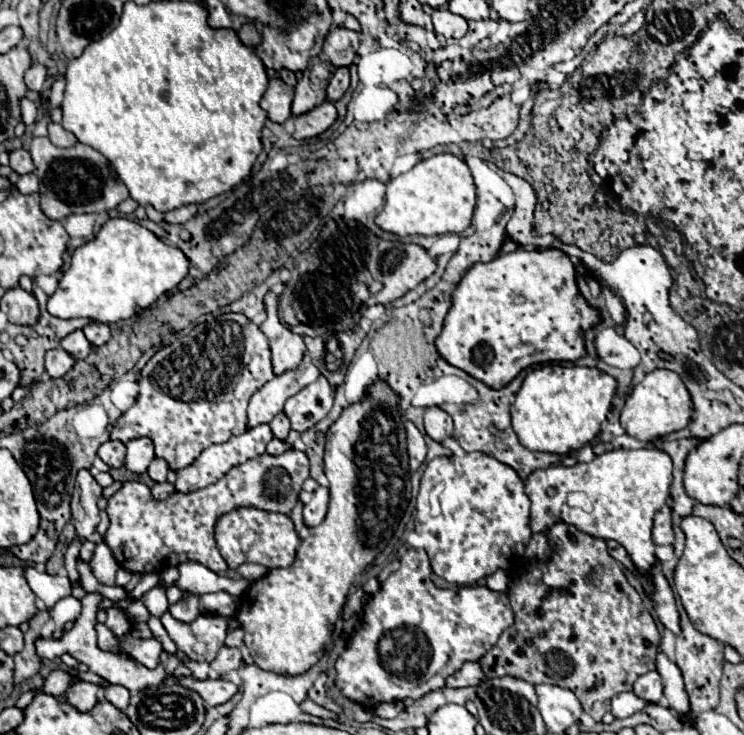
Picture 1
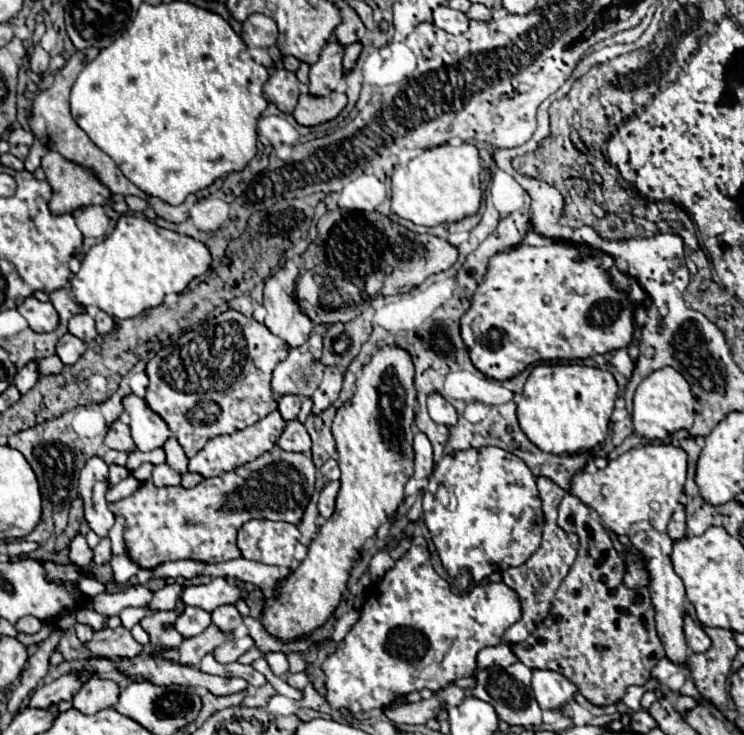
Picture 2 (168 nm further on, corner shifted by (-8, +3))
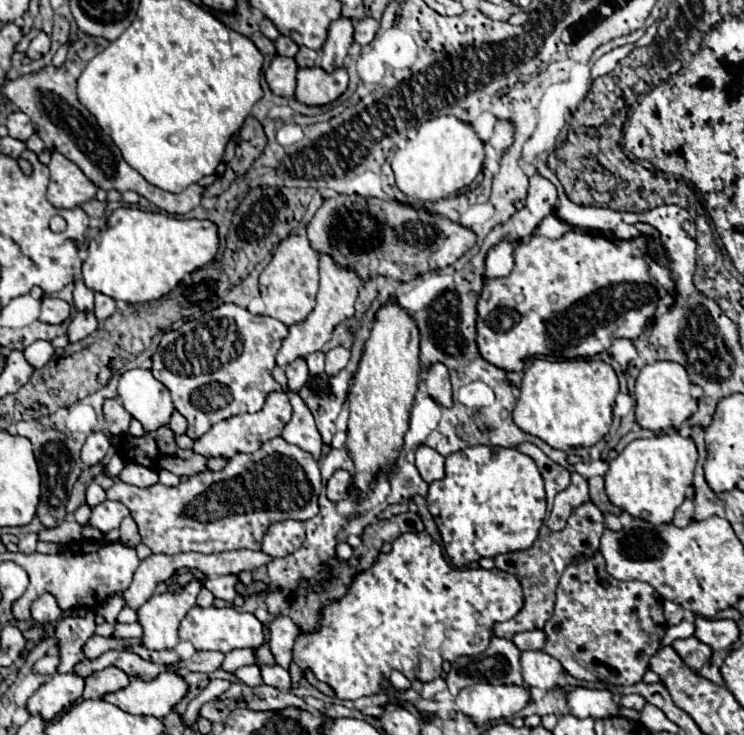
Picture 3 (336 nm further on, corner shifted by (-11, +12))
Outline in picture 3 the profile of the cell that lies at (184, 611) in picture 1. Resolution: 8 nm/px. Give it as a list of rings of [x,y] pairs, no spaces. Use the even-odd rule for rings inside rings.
[[[193,606],[181,620],[179,638],[189,640],[195,650],[219,650],[231,652],[235,648],[257,648],[263,644],[263,626],[253,614],[239,614],[233,608],[201,608]]]

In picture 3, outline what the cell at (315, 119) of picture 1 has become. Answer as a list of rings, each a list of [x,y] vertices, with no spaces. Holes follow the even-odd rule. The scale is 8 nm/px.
[[[301,68],[297,72],[295,98],[307,106],[325,106],[335,102],[347,90],[347,72],[343,68],[323,72],[321,68]]]

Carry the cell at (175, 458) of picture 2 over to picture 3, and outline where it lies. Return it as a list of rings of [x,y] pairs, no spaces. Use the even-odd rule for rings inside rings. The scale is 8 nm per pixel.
[[[175,410],[173,416],[171,416],[171,422],[169,422],[169,428],[175,432],[175,436],[185,434],[185,430],[187,430],[187,420],[185,420],[185,418]]]

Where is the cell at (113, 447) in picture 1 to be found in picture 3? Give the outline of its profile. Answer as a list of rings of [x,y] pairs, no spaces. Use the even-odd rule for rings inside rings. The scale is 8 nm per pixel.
[[[105,400],[103,404],[103,414],[105,414],[105,422],[107,422],[107,430],[111,434],[123,436],[129,430],[129,422],[131,422],[131,414],[123,408],[121,400]]]

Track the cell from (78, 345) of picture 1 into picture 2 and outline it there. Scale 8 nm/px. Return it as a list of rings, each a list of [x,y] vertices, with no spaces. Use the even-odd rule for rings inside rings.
[[[78,313],[70,319],[70,325],[68,325],[68,331],[76,337],[80,337],[82,341],[90,343],[98,333],[96,333],[96,327],[94,327],[94,319],[92,315],[88,313]]]

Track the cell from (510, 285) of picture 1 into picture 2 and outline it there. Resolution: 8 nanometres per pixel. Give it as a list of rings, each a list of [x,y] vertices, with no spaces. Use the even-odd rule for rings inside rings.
[[[554,241],[548,247],[520,245],[520,247],[514,247],[510,251],[504,251],[504,253],[494,255],[490,259],[490,263],[488,263],[488,273],[486,273],[484,281],[478,285],[478,289],[476,289],[476,293],[472,297],[472,305],[464,313],[464,317],[460,319],[460,323],[462,323],[462,337],[464,337],[464,343],[468,347],[468,353],[470,353],[470,359],[474,363],[474,367],[480,373],[484,373],[486,377],[492,377],[496,381],[506,381],[506,379],[512,379],[514,375],[522,373],[528,365],[538,363],[538,361],[574,361],[574,359],[588,359],[588,357],[594,357],[594,355],[604,355],[608,351],[628,347],[630,341],[632,341],[632,333],[634,333],[634,311],[632,309],[636,309],[636,303],[630,301],[630,297],[628,297],[626,291],[618,291],[614,287],[608,271],[602,269],[596,263],[594,257],[582,255],[576,245]]]

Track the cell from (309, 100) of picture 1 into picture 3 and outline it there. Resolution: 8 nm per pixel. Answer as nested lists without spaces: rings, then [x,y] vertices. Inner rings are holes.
[[[339,18],[329,26],[329,36],[321,48],[319,66],[325,72],[333,72],[335,68],[343,68],[347,50],[353,44],[353,22]]]

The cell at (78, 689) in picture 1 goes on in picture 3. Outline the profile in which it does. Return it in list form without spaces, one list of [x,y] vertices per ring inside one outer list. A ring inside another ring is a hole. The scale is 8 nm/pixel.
[[[109,666],[109,668],[93,672],[89,678],[85,678],[83,698],[97,700],[97,698],[103,698],[109,692],[117,692],[117,690],[125,688],[127,684],[129,684],[129,676],[123,670]]]

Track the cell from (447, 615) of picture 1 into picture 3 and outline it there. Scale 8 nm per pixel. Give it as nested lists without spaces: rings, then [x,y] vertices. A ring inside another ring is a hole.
[[[409,532],[393,542],[389,554],[381,552],[377,562],[353,580],[351,590],[341,602],[333,602],[325,608],[319,632],[301,632],[293,648],[293,660],[303,670],[313,670],[317,680],[329,684],[339,700],[357,700],[383,694],[381,682],[389,680],[393,670],[399,670],[409,680],[431,682],[439,678],[443,662],[455,662],[459,656],[477,656],[479,652],[485,652],[493,636],[493,624],[517,616],[521,608],[523,588],[517,576],[499,568],[453,568],[443,558],[441,546],[433,542],[427,532]],[[435,626],[441,630],[441,642],[437,644],[429,638],[429,630]]]

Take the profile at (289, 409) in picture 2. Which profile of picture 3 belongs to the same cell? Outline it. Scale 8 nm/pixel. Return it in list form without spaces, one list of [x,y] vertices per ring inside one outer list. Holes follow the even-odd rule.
[[[295,360],[293,364],[289,364],[289,366],[285,368],[285,372],[287,372],[287,390],[291,390],[291,392],[297,394],[299,388],[303,388],[303,384],[305,384],[307,378],[309,378],[305,360]]]

